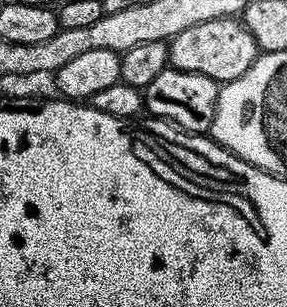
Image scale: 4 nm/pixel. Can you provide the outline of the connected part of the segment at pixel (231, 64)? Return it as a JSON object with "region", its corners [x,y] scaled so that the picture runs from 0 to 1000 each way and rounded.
{"region":[[[791,55],[711,68],[697,81],[669,81],[641,94],[610,127],[585,140],[585,205],[620,231],[697,238],[711,251],[739,251],[763,277],[805,270],[836,251],[899,192],[906,156],[868,101],[826,59]]]}

